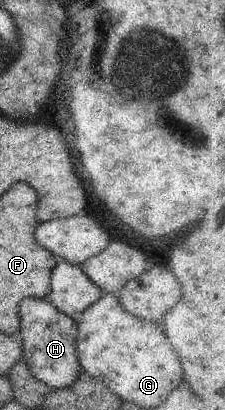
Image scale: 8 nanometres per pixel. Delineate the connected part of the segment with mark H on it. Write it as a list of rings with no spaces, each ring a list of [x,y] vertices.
[[[26,297],[18,305],[18,312],[21,320],[19,332],[24,345],[23,360],[31,373],[55,390],[71,387],[82,374],[77,351],[77,322],[46,299]]]

